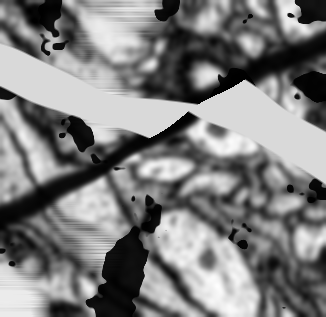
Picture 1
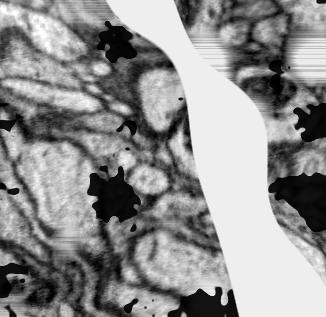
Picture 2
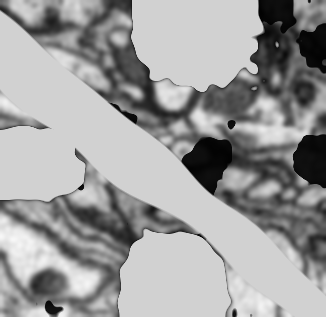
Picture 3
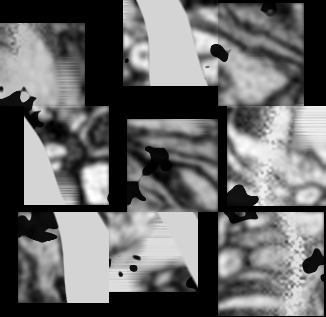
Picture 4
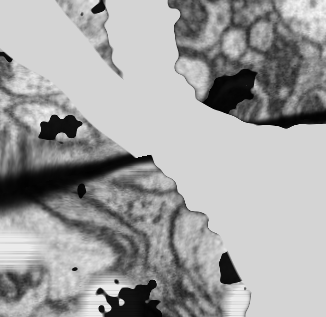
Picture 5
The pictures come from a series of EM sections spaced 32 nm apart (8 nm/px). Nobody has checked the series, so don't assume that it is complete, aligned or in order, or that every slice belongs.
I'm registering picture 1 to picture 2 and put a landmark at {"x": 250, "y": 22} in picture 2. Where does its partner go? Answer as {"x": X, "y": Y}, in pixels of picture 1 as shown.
{"x": 262, "y": 42}

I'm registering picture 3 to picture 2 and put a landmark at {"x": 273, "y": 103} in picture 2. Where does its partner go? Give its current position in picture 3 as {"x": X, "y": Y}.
{"x": 237, "y": 107}

